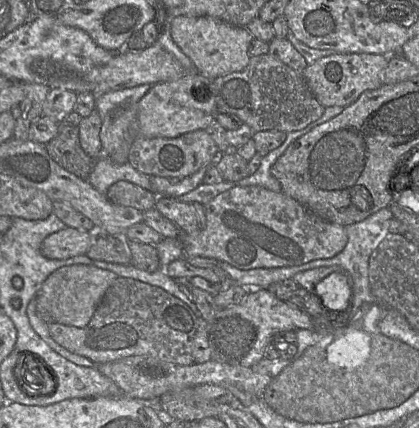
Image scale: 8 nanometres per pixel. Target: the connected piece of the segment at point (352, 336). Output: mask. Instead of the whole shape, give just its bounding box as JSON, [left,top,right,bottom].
[326,324,371,371]

